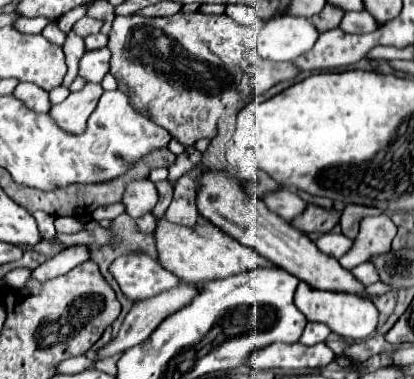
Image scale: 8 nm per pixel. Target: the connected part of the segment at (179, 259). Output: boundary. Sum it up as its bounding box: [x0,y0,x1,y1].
[151,181,271,281]

